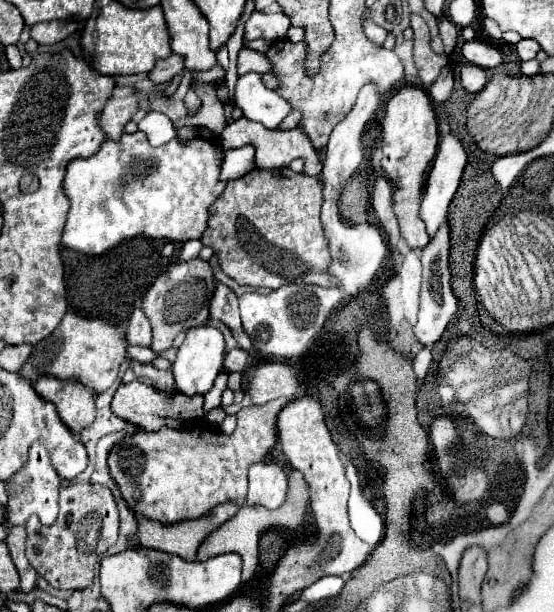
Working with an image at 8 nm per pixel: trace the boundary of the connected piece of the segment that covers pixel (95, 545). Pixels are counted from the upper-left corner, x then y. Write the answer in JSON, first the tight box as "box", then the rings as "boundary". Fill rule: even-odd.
{"box":[25,483,119,589],"boundary":[[[71,483],[61,487],[61,513],[49,527],[37,517],[31,517],[25,525],[27,531],[27,559],[35,571],[47,579],[55,589],[85,589],[93,583],[95,561],[115,541],[119,531],[119,513],[113,493],[105,485]]]}

